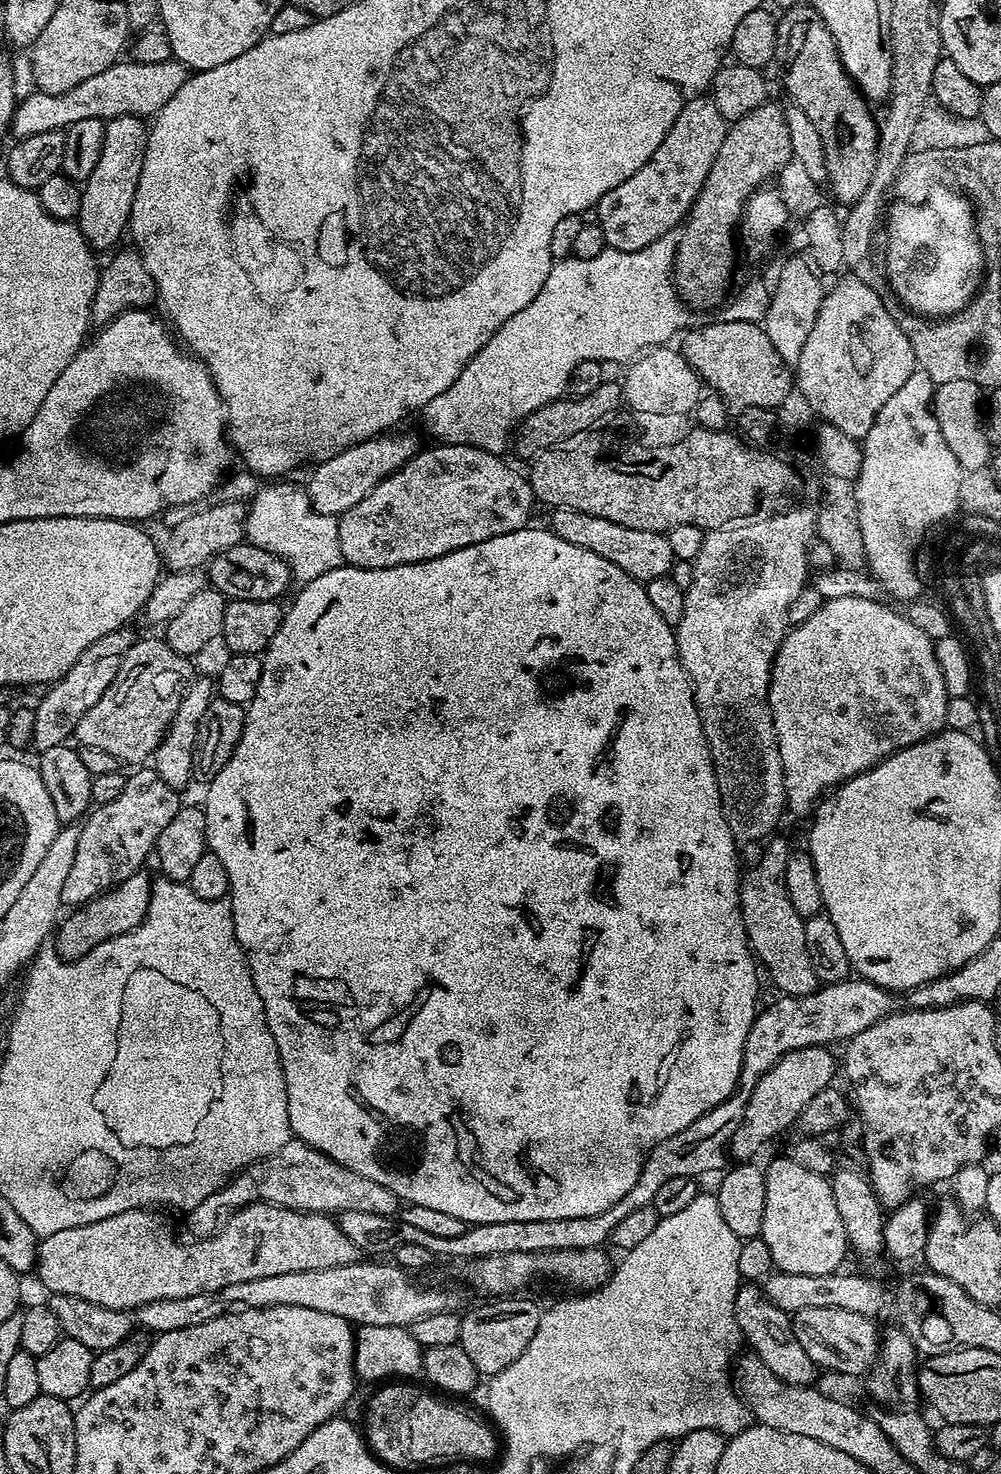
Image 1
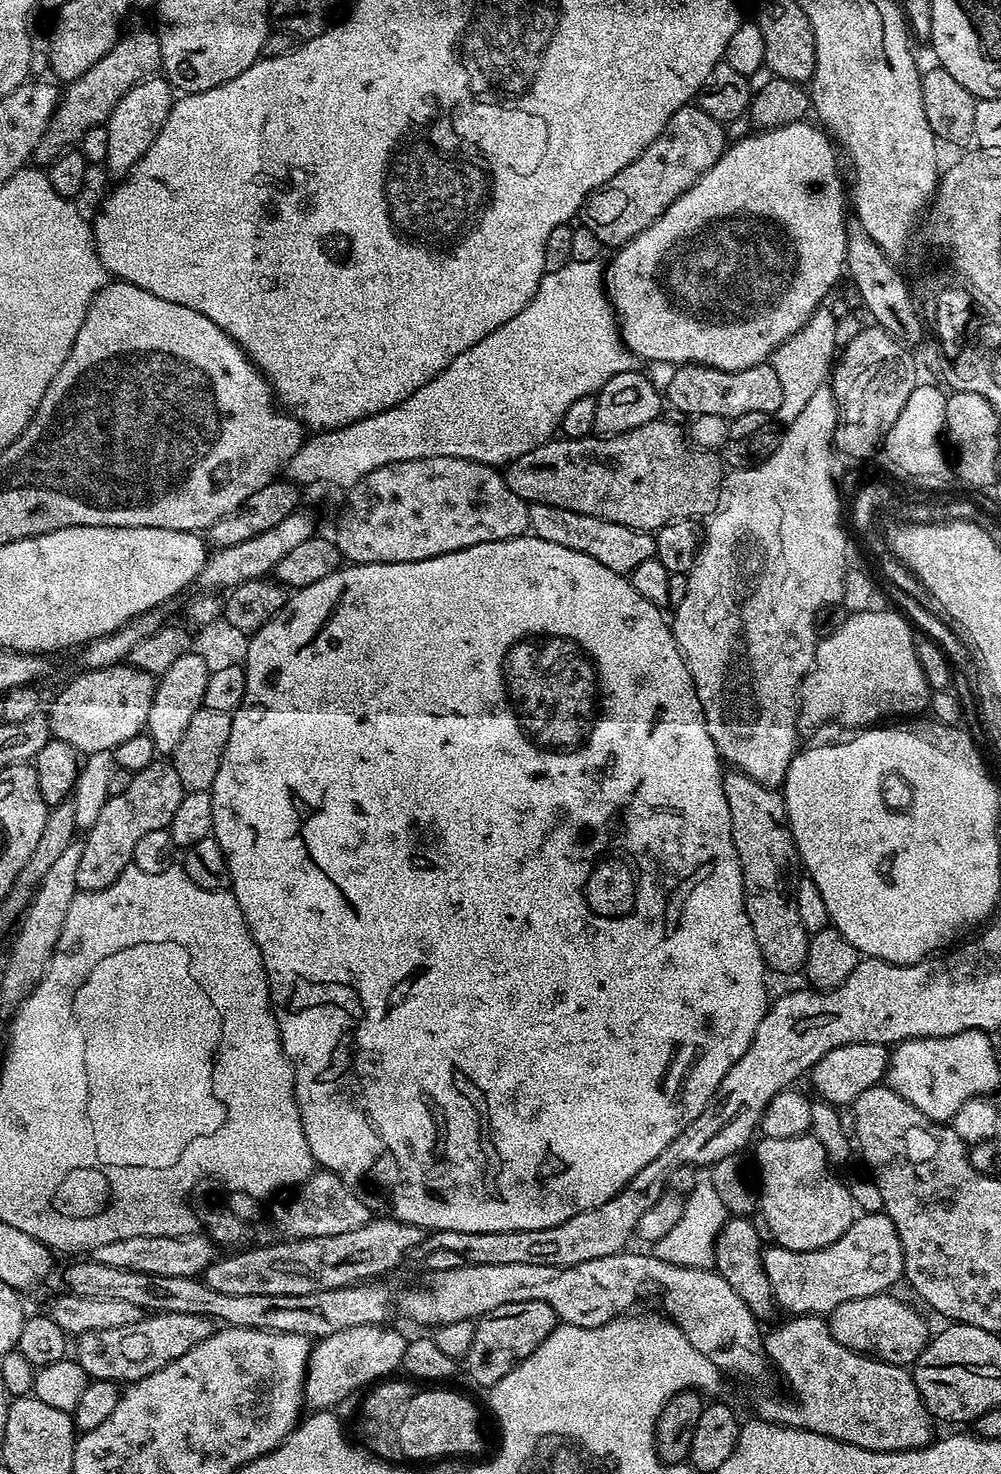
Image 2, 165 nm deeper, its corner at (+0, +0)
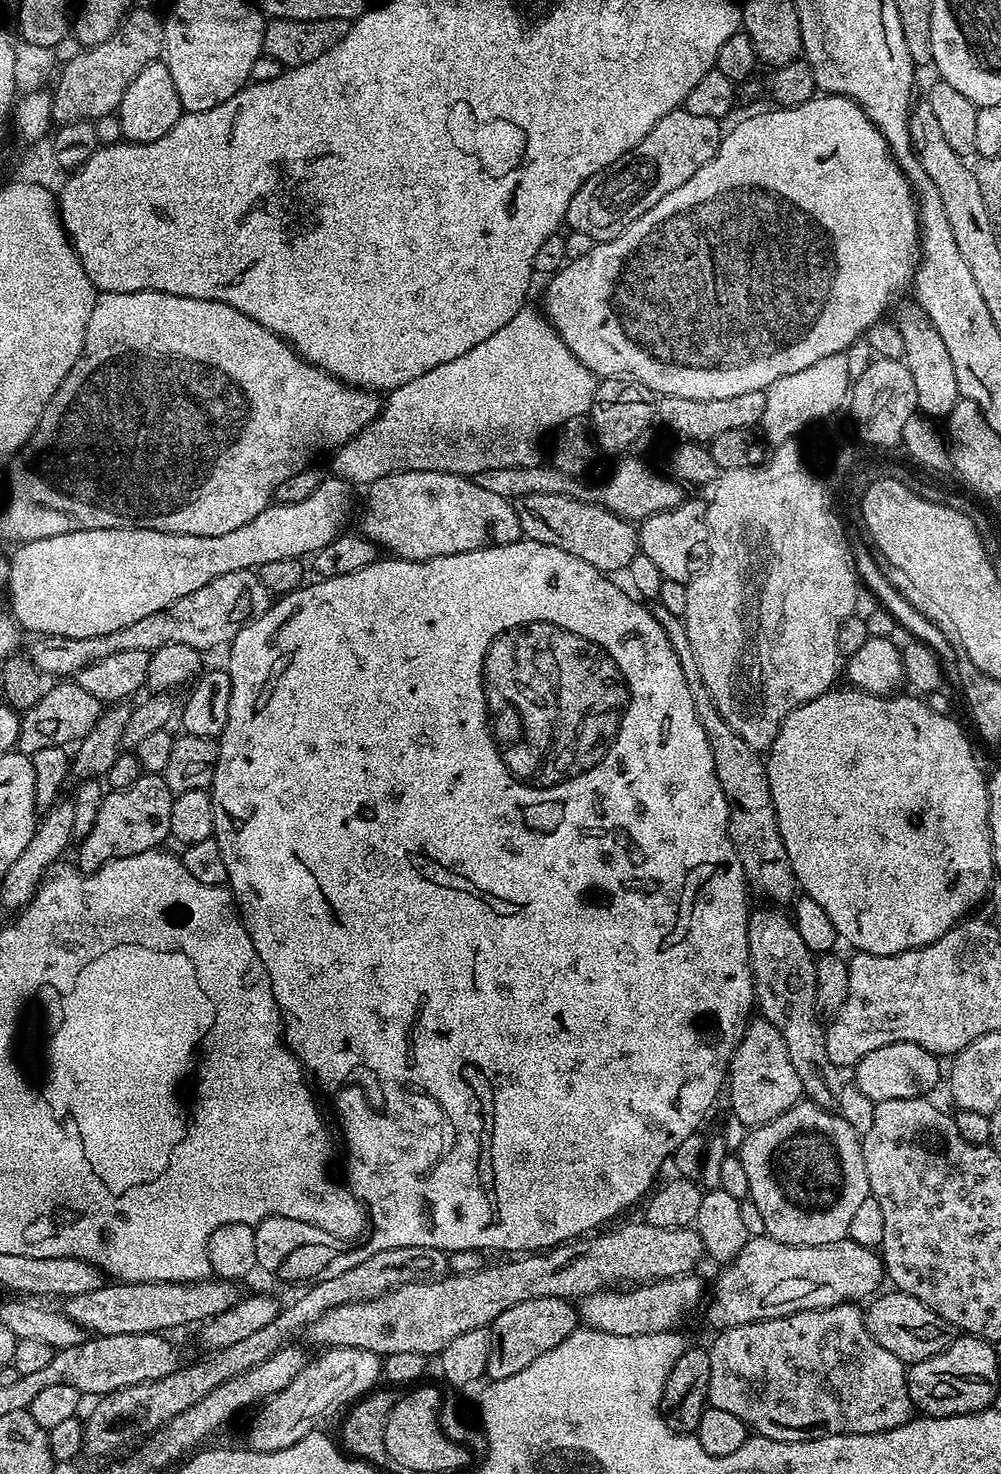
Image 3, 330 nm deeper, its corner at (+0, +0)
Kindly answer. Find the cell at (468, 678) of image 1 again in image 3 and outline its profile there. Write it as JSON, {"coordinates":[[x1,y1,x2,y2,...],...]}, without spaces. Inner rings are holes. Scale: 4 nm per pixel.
{"coordinates":[[521,538,521,539,519,539,519,540,516,540,516,541,514,541,514,543,512,543,512,544,507,544,507,545,506,545,506,546,494,546,494,547,493,547,493,548,483,548,483,549,482,549,482,550,474,550,474,551,473,551,473,552,467,552,467,553,466,553,466,554,454,554,454,555,453,555,453,556,443,556,443,557,442,557,442,558,434,558,434,559,433,559,433,560,398,560,398,559,395,559,395,558,380,558,380,559,377,559,377,561,376,561,376,563,375,563,375,564,371,564,371,565,370,565,370,566,366,566,366,567,365,567,365,568,363,568,363,569,362,569,362,570,354,570,354,574,342,574,342,575,341,575,341,576,330,576,330,577,327,577,327,578,320,578,320,579,317,579,317,580,316,580,316,581,315,581,315,582,316,582,316,583,317,583,317,584,311,584,311,582,308,582,308,583,305,583,305,584,304,584,304,585,303,585,303,586,301,586,301,587,299,587,299,588,296,588,296,589,294,589,294,591,293,591,293,592,289,592,289,593,288,593,288,595,286,595,286,596,282,596,282,597,279,597,279,599,277,599,277,600,276,600,276,601,275,601,275,603,273,603,273,605,272,605,272,607,270,607,270,608,268,608,268,609,267,609,267,610,266,610,266,614,262,614,262,615,261,615,261,616,259,616,259,618,258,618,258,619,257,619,257,620,249,620,249,621,248,621,248,625,247,625,247,626,246,626,246,627,244,627,244,628,243,628,243,630,242,630,242,631,240,631,240,632,239,632,239,634,237,634,237,635,236,635,236,637,234,637,234,638,233,638,233,640,232,640,232,642,231,642,231,644,229,644,229,645,227,645,227,648,226,648,226,652,228,652,228,664,227,664,227,663,226,663,226,671,228,671,228,673,229,673,229,674,230,674,230,714,229,714,229,715,228,715,228,717,227,717,227,718,226,718,226,726,225,726,225,727,224,727,224,732,223,732,223,733,222,733,222,735,220,735,220,737,218,737,218,743,219,743,219,746,220,746,220,753,219,753,219,754,218,754,218,766,217,766,217,767,216,767,216,773,215,773,215,774,214,774,214,778,213,778,213,779,212,779,212,786,211,786,211,789,210,789,210,793,211,793,211,796,212,796,212,800,213,800,213,810,214,810,214,826,213,826,213,830,214,830,214,838,215,838,215,840,216,840,216,841,217,841,217,842,218,842,218,850,222,850,222,859,224,859,224,861,225,861,225,862,226,862,226,874,227,874,227,875,228,875,228,882,227,882,227,887,228,887,228,888,229,888,229,889,230,889,230,891,231,891,231,894,232,894,232,899,233,899,233,900,235,900,235,901,236,901,236,907,237,907,237,909,238,909,238,911,239,911,239,913,240,913,240,918,241,918,241,920,243,920,243,922,244,922,244,925,245,925,245,926,246,926,246,930,247,930,247,931,248,931,248,933,249,933,249,934,250,934,250,942,254,942,254,950,258,950,258,958,262,958,262,966,266,966,266,974,267,974,267,975,268,975,268,977,269,977,269,978,270,978,270,986,271,986,271,987,272,987,272,989,273,989,273,990,274,990,274,998,275,998,275,999,276,999,276,1005,277,1005,277,1006,278,1006,278,1010,279,1010,279,1011,280,1011,280,1018,281,1018,281,1021,282,1021,282,1035,283,1035,283,1037,284,1037,284,1043,285,1043,285,1044,287,1044,287,1046,288,1046,288,1048,289,1048,289,1049,290,1049,290,1050,291,1050,291,1051,292,1051,292,1053,294,1053,294,1054,295,1054,295,1055,296,1055,296,1058,297,1058,297,1060,299,1060,299,1061,300,1061,300,1063,301,1063,301,1065,303,1065,303,1067,304,1067,304,1068,305,1068,305,1069,307,1069,307,1071,308,1071,308,1072,309,1072,309,1073,311,1073,311,1075,312,1075,312,1072,313,1072,313,1074,314,1074,314,1075,316,1075,316,1084,317,1084,317,1085,316,1085,316,1084,315,1084,315,1087,316,1087,316,1088,317,1088,317,1089,318,1089,318,1092,319,1092,319,1088,318,1088,318,1087,320,1087,320,1092,321,1092,321,1093,320,1093,320,1092,319,1092,319,1095,320,1095,320,1096,321,1096,321,1097,323,1097,323,1096,322,1096,322,1095,324,1095,324,1096,325,1096,325,1098,326,1098,326,1099,328,1099,328,1104,329,1104,329,1106,330,1106,330,1107,332,1107,332,1108,333,1108,333,1110,334,1110,334,1111,336,1111,336,1120,337,1120,337,1122,338,1122,338,1123,340,1123,340,1132,341,1132,341,1134,342,1134,342,1135,344,1135,344,1176,345,1176,345,1178,344,1178,344,1177,343,1177,343,1179,344,1179,344,1180,345,1180,345,1181,346,1181,346,1187,347,1187,347,1189,348,1189,348,1191,349,1191,349,1192,351,1192,351,1193,352,1193,352,1195,353,1195,353,1196,355,1196,355,1197,356,1197,356,1199,357,1199,357,1200,359,1200,359,1201,360,1201,360,1203,361,1203,361,1204,363,1204,363,1206,364,1206,364,1211,365,1211,365,1213,366,1213,366,1216,367,1216,367,1219,368,1219,368,1220,369,1220,369,1221,370,1221,370,1228,373,1228,373,1232,372,1232,372,1237,370,1237,370,1238,368,1238,368,1237,367,1237,367,1239,365,1239,365,1240,364,1240,364,1241,363,1241,363,1243,364,1243,364,1245,365,1245,365,1246,366,1246,366,1250,367,1250,367,1251,368,1251,368,1255,370,1255,370,1256,373,1256,373,1255,374,1255,374,1254,378,1254,378,1253,379,1253,379,1252,381,1252,381,1251,382,1251,382,1250,394,1250,394,1249,395,1249,395,1248,401,1248,401,1247,402,1247,402,1246,430,1246,430,1247,431,1247,431,1248,437,1248,437,1249,438,1249,438,1250,442,1250,442,1251,443,1251,443,1252,446,1252,446,1253,450,1253,450,1252,457,1252,457,1251,458,1251,458,1250,474,1250,474,1249,475,1249,475,1248,478,1248,478,1249,481,1249,481,1250,489,1250,489,1249,488,1249,488,1248,493,1248,493,1250,494,1250,494,1251,496,1251,496,1252,512,1252,512,1253,508,1253,508,1254,535,1254,535,1253,537,1253,537,1252,539,1252,539,1251,541,1251,541,1250,547,1250,547,1249,549,1249,549,1248,554,1248,554,1247,556,1247,556,1245,558,1245,558,1244,566,1244,566,1243,568,1243,568,1241,570,1241,570,1240,575,1240,575,1239,577,1239,577,1238,583,1238,583,1237,585,1237,585,1236,587,1236,587,1235,589,1235,589,1234,592,1234,592,1233,595,1233,595,1232,596,1232,596,1231,597,1231,597,1229,599,1229,599,1228,600,1228,600,1227,601,1227,601,1226,604,1226,604,1225,607,1225,607,1224,608,1224,608,1223,609,1223,609,1222,612,1222,612,1221,608,1221,608,1222,607,1222,607,1220,612,1220,612,1219,614,1219,614,1218,615,1218,615,1216,616,1216,616,1215,618,1215,618,1214,619,1214,619,1212,624,1212,624,1211,626,1211,626,1210,627,1210,627,1208,628,1208,628,1207,630,1207,630,1206,631,1206,631,1204,636,1204,636,1203,638,1203,638,1204,637,1204,637,1205,639,1205,639,1204,640,1204,640,1203,641,1203,641,1201,643,1201,643,1200,644,1200,644,1199,645,1199,645,1197,647,1197,647,1196,648,1196,648,1195,649,1195,649,1193,651,1193,651,1192,652,1192,652,1191,653,1191,653,1188,654,1188,654,1183,653,1183,653,1184,652,1184,652,1179,654,1179,654,1178,655,1178,655,1176,656,1176,656,1175,658,1175,658,1174,659,1174,659,1172,660,1172,660,1167,662,1167,662,1166,663,1166,663,1164,666,1164,666,1161,667,1161,667,1160,668,1160,668,1159,669,1159,669,1157,671,1157,671,1154,672,1154,672,1152,673,1152,673,1150,674,1150,674,1149,676,1149,676,1147,677,1147,677,1146,678,1146,678,1142,682,1142,682,1138,686,1138,686,1137,687,1137,687,1136,691,1136,691,1135,693,1135,693,1133,695,1133,695,1132,696,1132,696,1131,697,1131,697,1129,699,1129,699,1128,696,1128,696,1127,698,1127,698,1126,699,1126,699,1124,700,1124,700,1123,702,1123,702,1122,703,1122,703,1120,704,1120,704,1115,706,1115,706,1114,707,1114,707,1112,708,1112,708,1111,710,1111,710,1110,711,1110,711,1108,712,1108,712,1103,714,1103,714,1102,715,1102,715,1100,716,1100,716,1095,718,1095,718,1094,719,1094,719,1092,720,1092,720,1095,721,1095,721,1092,722,1092,722,1089,723,1089,723,1088,724,1088,724,1087,725,1087,725,1084,726,1084,726,1077,727,1077,727,1074,728,1074,728,1066,729,1066,729,1064,731,1064,731,1062,732,1062,732,1055,733,1055,733,1054,734,1054,734,1050,735,1050,735,1049,736,1049,736,1048,737,1048,737,1046,738,1046,738,1045,740,1045,740,1039,741,1039,741,1038,743,1038,743,1036,744,1036,744,1031,746,1031,746,1030,747,1030,747,1028,748,1028,748,1025,749,1025,749,1023,750,1023,750,1017,751,1017,751,1016,752,1016,752,1015,753,1015,753,1013,752,1013,752,1014,751,1014,751,1012,754,1012,754,1001,755,1001,755,999,756,999,756,990,755,990,755,988,753,988,753,987,752,987,752,967,751,967,751,966,749,966,749,965,748,965,748,918,749,918,749,915,750,915,750,907,749,907,749,908,748,908,748,896,749,896,749,897,750,897,750,889,749,889,749,887,748,887,748,885,747,885,747,883,746,883,746,881,745,881,745,879,744,879,744,871,743,871,743,870,742,870,742,862,738,862,738,854,737,854,737,853,736,853,736,851,735,851,735,850,734,850,734,842,733,842,733,841,732,841,732,839,731,839,731,838,729,838,729,837,728,837,728,803,727,803,727,802,726,802,726,794,725,794,725,793,724,793,724,791,723,791,723,790,722,790,722,786,721,786,721,785,720,785,720,783,719,783,719,782,718,782,718,774,717,774,717,773,716,773,716,771,715,771,715,770,714,770,714,754,713,754,713,753,712,753,712,751,711,751,711,750,710,750,710,742,706,742,706,730,702,730,702,722,698,722,698,714,697,714,697,713,696,713,696,711,695,711,695,710,694,710,694,698,690,698,690,686,686,686,686,678,685,678,685,676,683,676,683,675,682,675,682,666,681,666,681,665,680,665,680,663,679,663,679,662,678,662,678,654,677,654,677,653,676,653,676,651,674,651,674,650,673,650,673,648,672,648,672,647,671,647,671,646,670,646,670,640,669,640,669,639,668,639,668,638,666,638,666,632,665,632,665,631,664,631,664,630,662,630,662,628,661,628,661,626,660,626,660,623,658,623,658,622,657,622,657,620,656,620,656,619,655,619,655,618,654,618,654,614,653,614,653,613,652,613,652,609,651,609,651,607,648,607,648,606,645,606,645,605,644,605,644,604,643,604,643,603,641,603,641,601,640,601,640,600,639,600,639,599,637,599,637,597,636,597,636,596,635,596,635,595,632,595,632,594,629,594,629,593,628,593,628,592,627,592,627,591,625,591,625,592,626,592,626,593,624,593,624,592,623,592,623,590,622,590,622,589,620,589,620,588,619,588,619,586,618,586,618,585,616,585,616,584,615,584,615,582,614,582,614,581,612,581,612,580,615,580,615,579,612,579,612,578,609,578,609,577,608,577,608,576,607,576,607,575,605,575,605,573,603,573,603,572,599,572,599,570,598,570,598,569,596,569,596,568,595,568,595,567,594,567,594,566,590,566,590,562,582,562,582,558,574,558,574,554,566,554,566,550,558,550,558,546,546,546,546,545,545,545,545,544,543,544,543,543,542,543,542,542,534,542,534,541,533,541,533,540,530,540,530,539,527,539,527,538]]}

